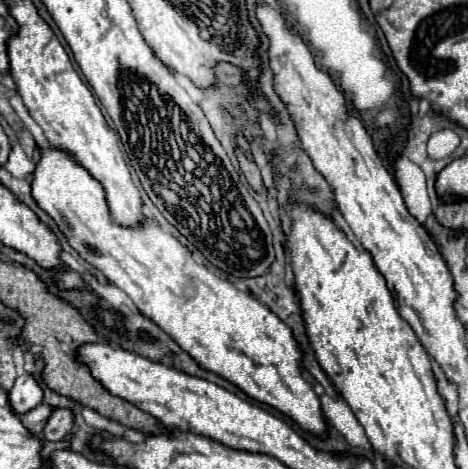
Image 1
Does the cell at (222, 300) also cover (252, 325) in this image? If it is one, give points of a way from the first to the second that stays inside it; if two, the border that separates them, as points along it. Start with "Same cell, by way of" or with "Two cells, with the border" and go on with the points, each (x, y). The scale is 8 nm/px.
Same cell, by way of (240, 307)

